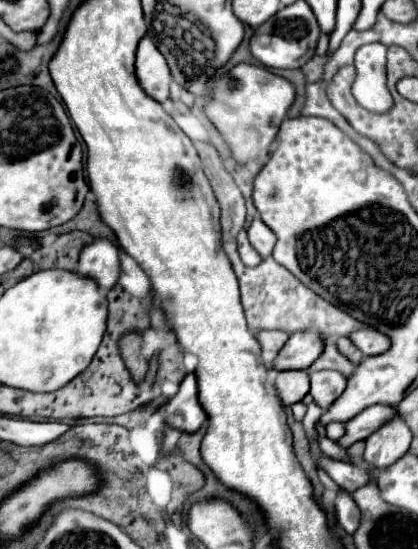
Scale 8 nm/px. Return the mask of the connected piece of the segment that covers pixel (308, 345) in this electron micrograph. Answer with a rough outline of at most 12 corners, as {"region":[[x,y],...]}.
{"region":[[320,333],[290,335],[276,359],[274,371],[306,369],[322,353]]}

